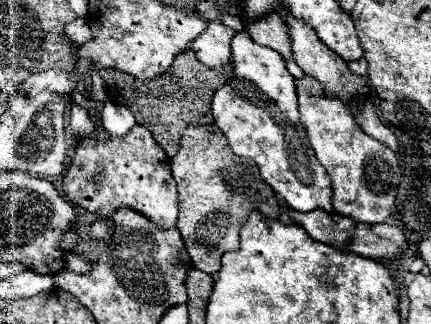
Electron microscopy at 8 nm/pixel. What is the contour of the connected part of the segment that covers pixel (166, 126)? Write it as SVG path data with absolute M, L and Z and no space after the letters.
M192 50L180 52L168 72L152 78L152 80L138 80L132 74L120 72L116 68L102 68L98 70L102 80L108 86L108 98L110 102L128 106L138 124L146 124L154 136L154 140L162 146L162 150L172 158L180 148L180 138L188 126L200 126L200 124L212 124L210 114L210 102L222 84L226 84L228 74L224 70L212 70L200 64Z

